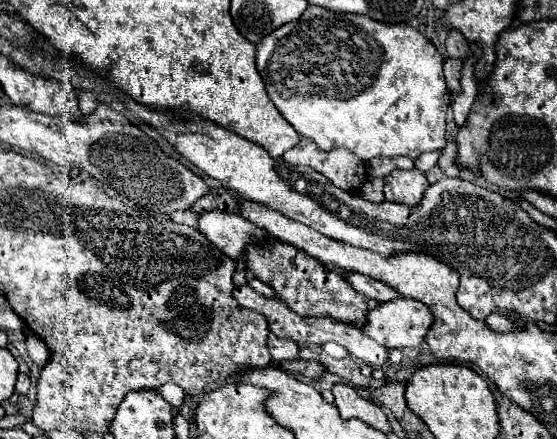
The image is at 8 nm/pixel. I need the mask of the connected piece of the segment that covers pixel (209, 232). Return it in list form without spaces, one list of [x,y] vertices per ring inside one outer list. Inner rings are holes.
[[[204,211],[198,217],[198,231],[224,255],[238,259],[250,243],[268,241],[266,233],[236,213]]]

